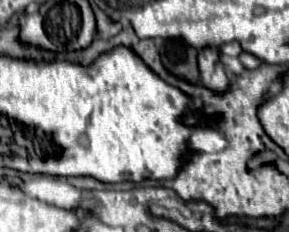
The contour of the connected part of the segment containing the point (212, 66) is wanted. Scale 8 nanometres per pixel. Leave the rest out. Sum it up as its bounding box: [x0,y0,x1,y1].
[199,49,229,95]

